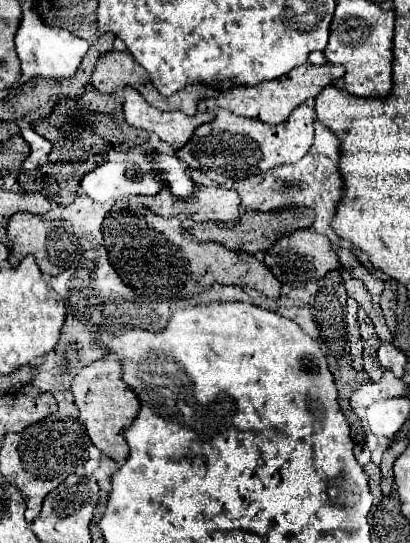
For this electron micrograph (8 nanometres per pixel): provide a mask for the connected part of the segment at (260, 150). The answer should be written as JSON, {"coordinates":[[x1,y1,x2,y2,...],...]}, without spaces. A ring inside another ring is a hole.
{"coordinates":[[305,104,297,106,291,112,289,120,279,126,235,116,219,108,215,120,199,126,193,138,179,152,185,152,185,162,189,164,193,174,201,180,217,184,225,184,229,180,243,180,249,178,251,174,261,174,275,166,301,160,309,152,313,142,315,134,313,122,315,122,315,110]]}

